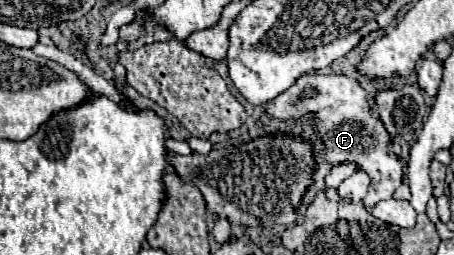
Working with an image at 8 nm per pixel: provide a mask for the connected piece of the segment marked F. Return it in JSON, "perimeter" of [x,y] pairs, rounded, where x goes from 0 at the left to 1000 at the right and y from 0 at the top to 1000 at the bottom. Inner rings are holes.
{"perimeter":[[[696,282],[670,290],[648,322],[648,337],[639,337],[630,361],[621,361],[599,400],[581,408],[581,439],[590,447],[590,463],[612,463],[612,471],[634,471],[634,463],[656,471],[665,455],[687,455],[687,502],[696,510],[700,541],[714,557],[718,635],[727,651],[789,643],[793,667],[802,667],[815,690],[811,776],[802,776],[802,800],[811,816],[837,784],[863,776],[868,745],[881,729],[885,643],[872,612],[855,604],[855,573],[863,557],[863,533],[850,518],[841,471],[819,455],[819,400],[784,306],[771,306],[758,290],[736,290],[736,282],[727,282],[727,290],[696,290]],[[678,329],[696,337],[700,361],[709,361],[714,376],[652,400],[656,369]]]}

